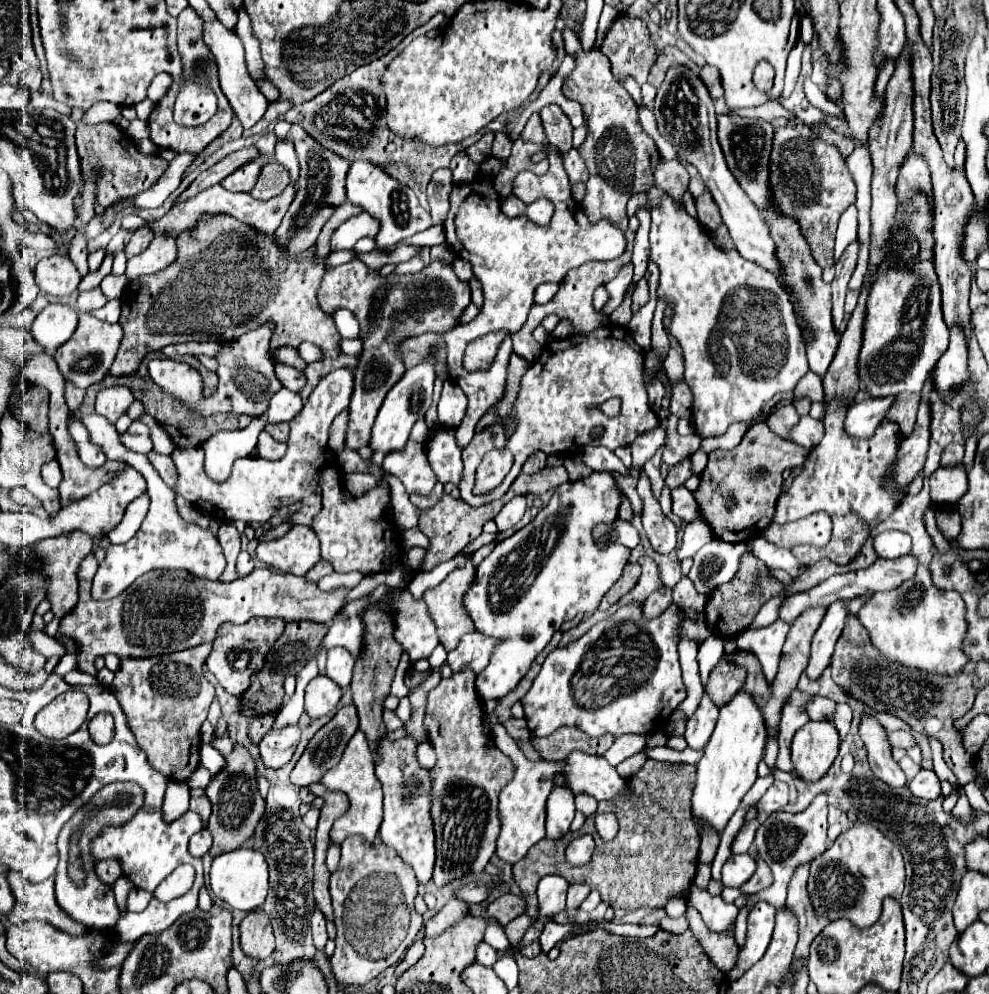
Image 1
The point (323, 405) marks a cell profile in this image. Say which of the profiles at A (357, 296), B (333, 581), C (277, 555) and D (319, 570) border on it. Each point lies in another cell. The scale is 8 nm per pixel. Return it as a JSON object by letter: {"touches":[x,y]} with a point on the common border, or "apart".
{"A":{"touches":[352,389]},"B":{"touches":[349,571]},"C":{"touches":[316,536]},"D":{"touches":[330,562]}}

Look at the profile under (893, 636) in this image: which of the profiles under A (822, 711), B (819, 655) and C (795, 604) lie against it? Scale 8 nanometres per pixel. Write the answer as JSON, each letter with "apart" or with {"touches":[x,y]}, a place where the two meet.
{"A":"apart","B":{"touches":[864,604]},"C":{"touches":[900,583]}}

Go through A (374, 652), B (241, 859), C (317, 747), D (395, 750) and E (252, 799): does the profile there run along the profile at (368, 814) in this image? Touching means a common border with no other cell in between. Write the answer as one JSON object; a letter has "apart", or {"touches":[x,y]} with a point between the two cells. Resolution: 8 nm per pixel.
{"A":{"touches":[367,741]},"B":"apart","C":{"touches":[340,757]},"D":{"touches":[382,792]},"E":"apart"}

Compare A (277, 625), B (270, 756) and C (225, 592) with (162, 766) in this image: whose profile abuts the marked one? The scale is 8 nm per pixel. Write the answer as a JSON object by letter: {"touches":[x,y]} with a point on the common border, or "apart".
{"A":{"touches":[209,654]},"B":"apart","C":{"touches":[165,654]}}

